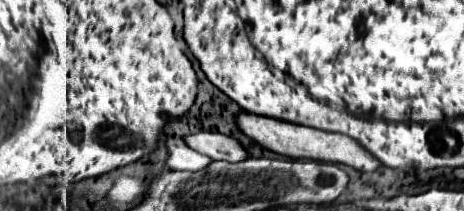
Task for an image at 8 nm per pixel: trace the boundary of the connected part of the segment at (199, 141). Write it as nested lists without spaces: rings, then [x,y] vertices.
[[[197,132],[187,138],[183,138],[193,150],[199,150],[201,154],[207,154],[213,160],[225,160],[225,162],[241,162],[249,158],[249,152],[231,136],[219,134],[219,132]]]

